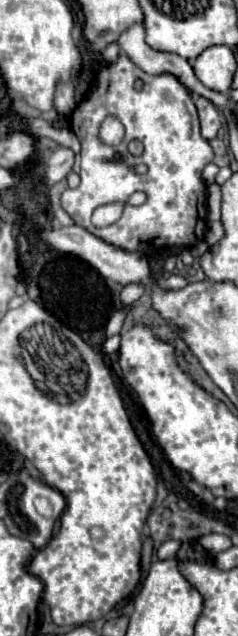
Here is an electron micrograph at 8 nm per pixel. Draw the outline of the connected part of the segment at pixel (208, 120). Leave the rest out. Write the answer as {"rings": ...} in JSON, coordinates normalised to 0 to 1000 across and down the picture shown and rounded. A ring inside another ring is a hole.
{"rings":[[[840,151],[815,154],[815,164],[832,170],[849,214],[857,217],[908,217],[908,211],[924,204],[924,179],[916,179],[908,167],[891,160],[874,160],[866,154],[840,154]]]}

